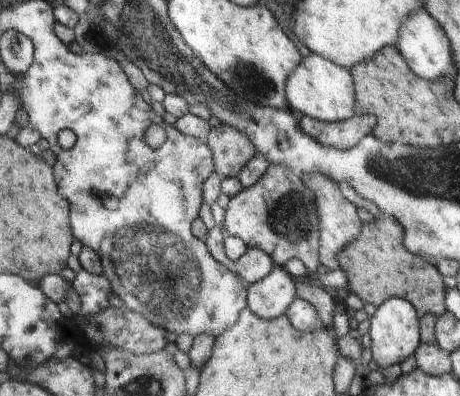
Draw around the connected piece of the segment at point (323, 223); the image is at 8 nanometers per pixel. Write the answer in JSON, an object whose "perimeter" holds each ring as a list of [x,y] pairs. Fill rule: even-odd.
{"perimeter":[[[305,174],[301,177],[301,180],[307,186],[307,189],[311,190],[316,201],[320,231],[318,249],[320,264],[328,268],[329,271],[340,271],[339,260],[336,260],[336,256],[359,236],[363,222],[359,220],[356,206],[353,206],[343,196],[337,181],[332,181],[332,178],[324,174],[311,174],[311,176]]]}

